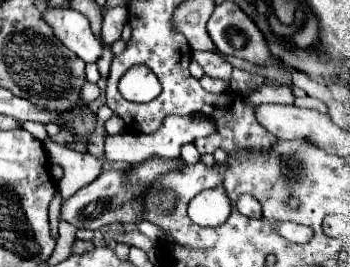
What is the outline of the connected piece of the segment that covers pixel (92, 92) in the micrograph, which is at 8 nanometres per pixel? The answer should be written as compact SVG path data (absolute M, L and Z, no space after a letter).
M84 83L82 89L80 89L80 105L84 105L84 103L86 103L86 105L92 103L98 95L100 95L98 85L94 85L94 83Z

